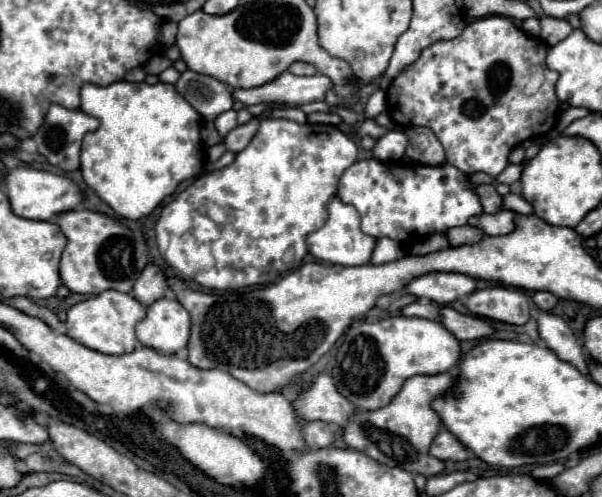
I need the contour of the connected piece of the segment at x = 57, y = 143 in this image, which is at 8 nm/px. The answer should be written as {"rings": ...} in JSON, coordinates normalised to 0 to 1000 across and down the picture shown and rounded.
{"rings":[[[86,209],[80,217],[76,241],[70,258],[56,270],[56,286],[63,294],[63,306],[80,318],[86,334],[96,334],[103,342],[126,342],[133,334],[133,294],[143,266],[153,266],[163,258],[163,241],[156,233],[140,229],[136,221],[113,221],[100,209]]]}

